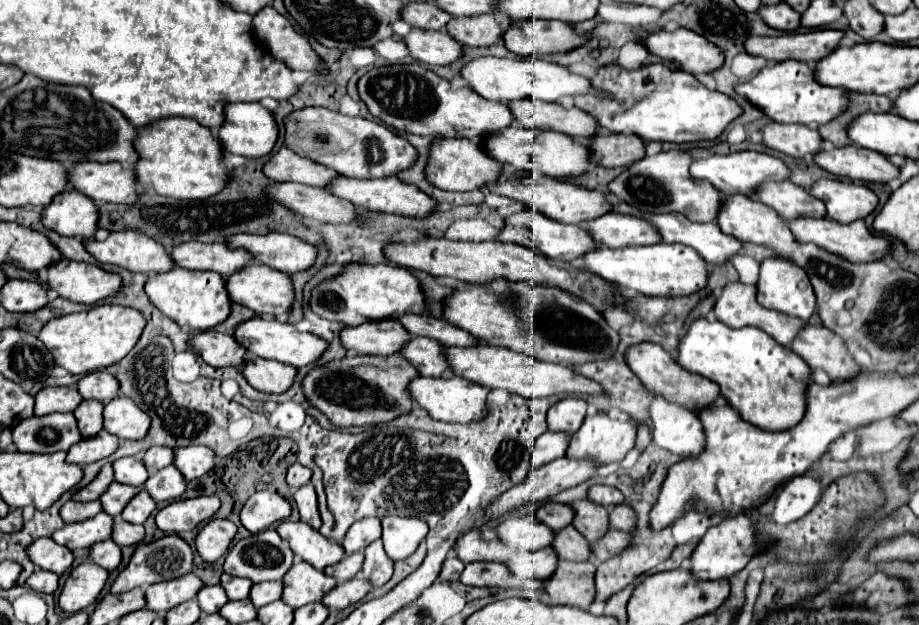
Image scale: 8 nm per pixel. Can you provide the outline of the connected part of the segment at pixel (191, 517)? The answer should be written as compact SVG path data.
M196 496L186 500L174 500L156 514L156 524L166 534L194 530L200 522L210 520L218 508L220 508L220 500L216 496Z

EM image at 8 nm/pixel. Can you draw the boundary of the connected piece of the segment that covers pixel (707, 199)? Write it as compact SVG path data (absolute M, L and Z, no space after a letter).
M668 150L654 156L644 156L642 160L626 168L620 176L616 176L608 184L608 190L622 202L640 208L642 212L680 212L686 214L692 222L714 222L720 210L720 192L704 180L690 178L690 162L692 156L684 150Z

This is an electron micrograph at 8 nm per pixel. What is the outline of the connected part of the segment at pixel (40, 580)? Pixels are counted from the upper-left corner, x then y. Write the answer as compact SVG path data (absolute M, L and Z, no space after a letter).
M34 570L32 576L26 580L26 586L30 586L34 592L52 594L58 588L58 576L54 572L46 570Z

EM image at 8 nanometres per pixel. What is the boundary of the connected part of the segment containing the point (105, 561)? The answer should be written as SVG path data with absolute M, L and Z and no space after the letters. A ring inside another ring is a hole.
M102 540L100 544L88 548L88 558L106 570L114 570L120 564L122 554L118 544L114 544L112 540Z

